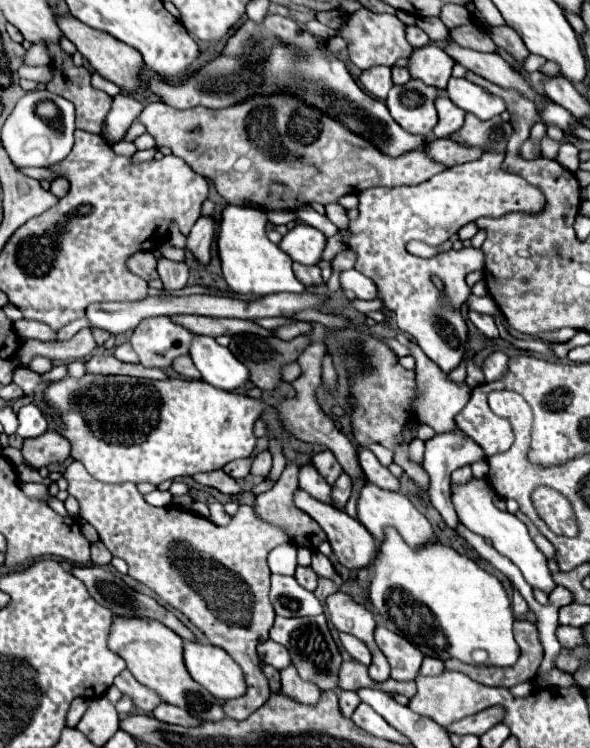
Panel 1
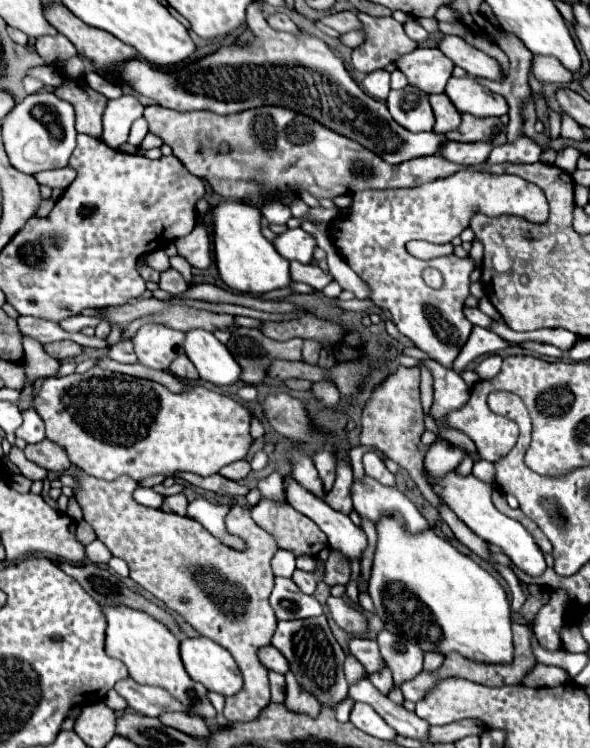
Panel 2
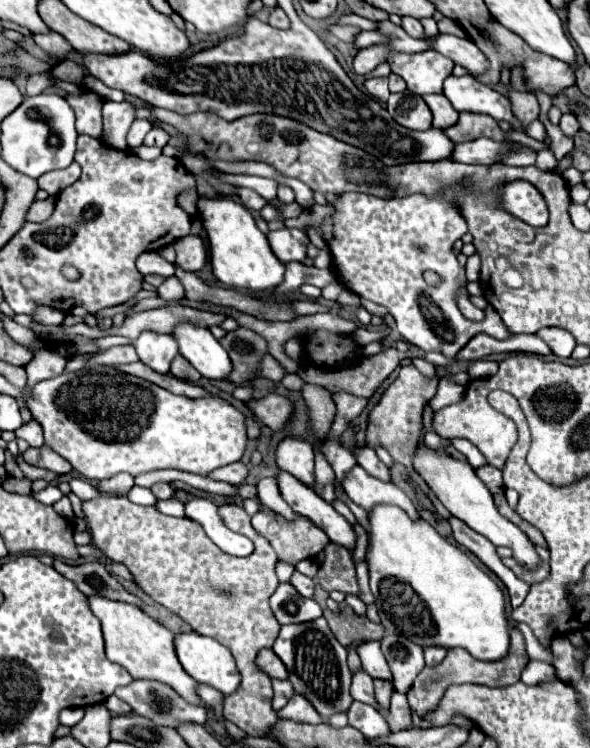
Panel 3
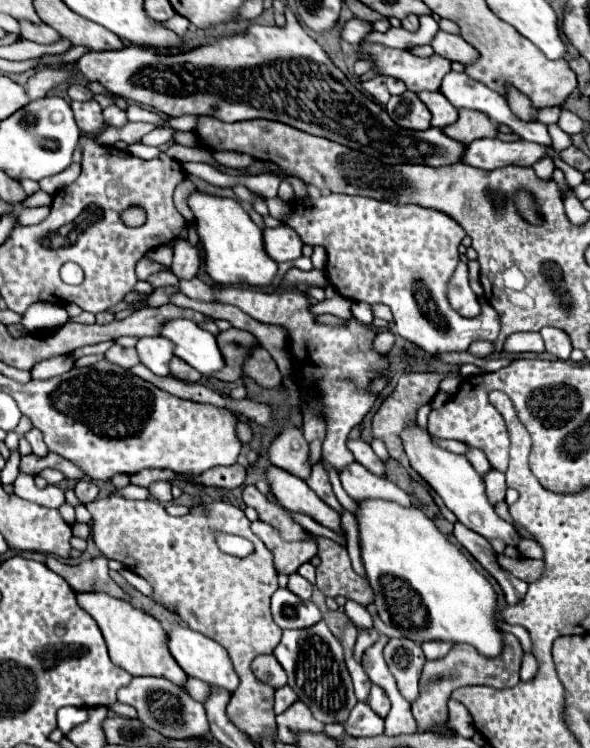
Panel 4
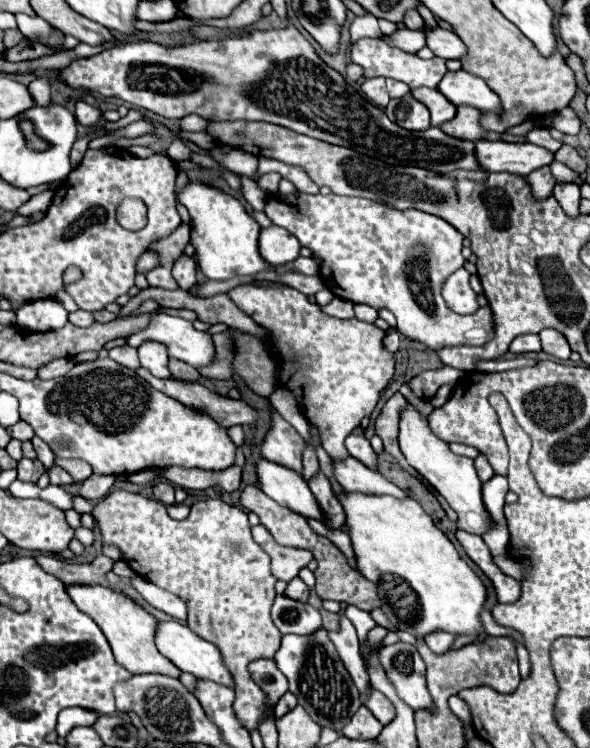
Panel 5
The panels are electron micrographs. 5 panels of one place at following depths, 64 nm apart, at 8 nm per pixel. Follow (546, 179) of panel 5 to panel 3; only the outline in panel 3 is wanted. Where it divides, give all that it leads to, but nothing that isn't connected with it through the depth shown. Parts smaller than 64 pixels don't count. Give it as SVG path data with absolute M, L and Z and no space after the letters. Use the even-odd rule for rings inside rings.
M544 148L544 150L538 152L538 158L536 158L536 164L534 164L534 166L536 166L538 170L550 172L550 170L556 168L556 158L554 158L554 154L552 154L548 148Z

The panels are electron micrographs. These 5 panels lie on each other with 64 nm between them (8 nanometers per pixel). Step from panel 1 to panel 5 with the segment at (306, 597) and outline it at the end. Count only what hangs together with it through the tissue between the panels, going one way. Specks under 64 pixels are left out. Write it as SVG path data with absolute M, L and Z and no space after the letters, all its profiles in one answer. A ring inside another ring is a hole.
M276 596L272 606L272 620L282 634L312 636L322 626L320 612L310 604L288 600L286 596Z

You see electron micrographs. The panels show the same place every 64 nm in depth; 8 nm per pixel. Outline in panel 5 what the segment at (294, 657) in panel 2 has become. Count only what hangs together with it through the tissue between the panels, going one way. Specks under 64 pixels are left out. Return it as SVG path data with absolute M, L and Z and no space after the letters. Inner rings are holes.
M320 628L312 636L296 636L296 634L282 636L282 646L274 656L274 662L280 668L280 672L288 678L290 682L288 690L296 696L298 704L322 728L342 732L344 724L348 724L348 720L352 720L352 716L362 706L362 696L358 688L352 684L352 678L348 676L348 670L344 668L324 628Z

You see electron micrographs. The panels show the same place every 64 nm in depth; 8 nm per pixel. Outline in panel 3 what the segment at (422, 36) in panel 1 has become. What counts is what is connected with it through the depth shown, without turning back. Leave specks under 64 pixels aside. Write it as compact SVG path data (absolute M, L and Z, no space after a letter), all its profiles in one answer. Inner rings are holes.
M402 18L402 28L406 30L406 34L408 36L412 36L412 38L422 38L422 34L424 34L424 28L422 28L422 24L420 24L420 20L416 20L416 18Z

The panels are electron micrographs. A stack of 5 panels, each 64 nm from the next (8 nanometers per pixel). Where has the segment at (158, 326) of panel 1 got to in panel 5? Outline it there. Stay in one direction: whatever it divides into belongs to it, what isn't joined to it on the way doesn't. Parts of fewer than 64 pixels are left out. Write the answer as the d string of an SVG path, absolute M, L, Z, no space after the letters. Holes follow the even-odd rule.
M146 342L138 348L138 354L140 354L140 364L146 370L150 370L150 374L154 374L156 378L170 378L168 352L166 352L164 344Z

